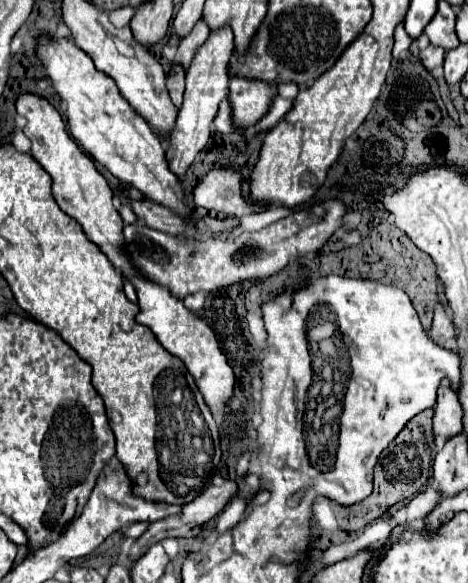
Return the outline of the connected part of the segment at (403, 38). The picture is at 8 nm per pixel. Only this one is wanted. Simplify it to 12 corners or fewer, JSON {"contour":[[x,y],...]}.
{"contour":[[405,26],[395,28],[393,58],[397,60],[401,52],[411,46],[411,36]]}

